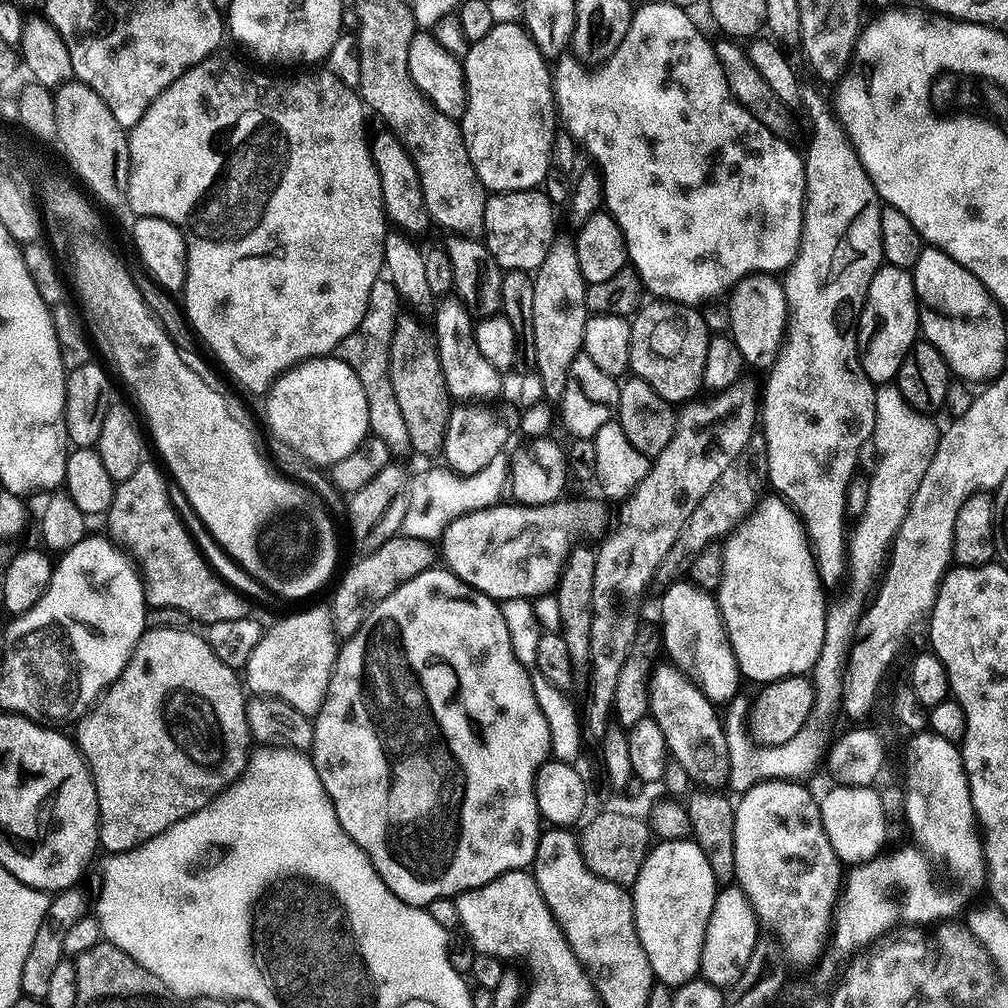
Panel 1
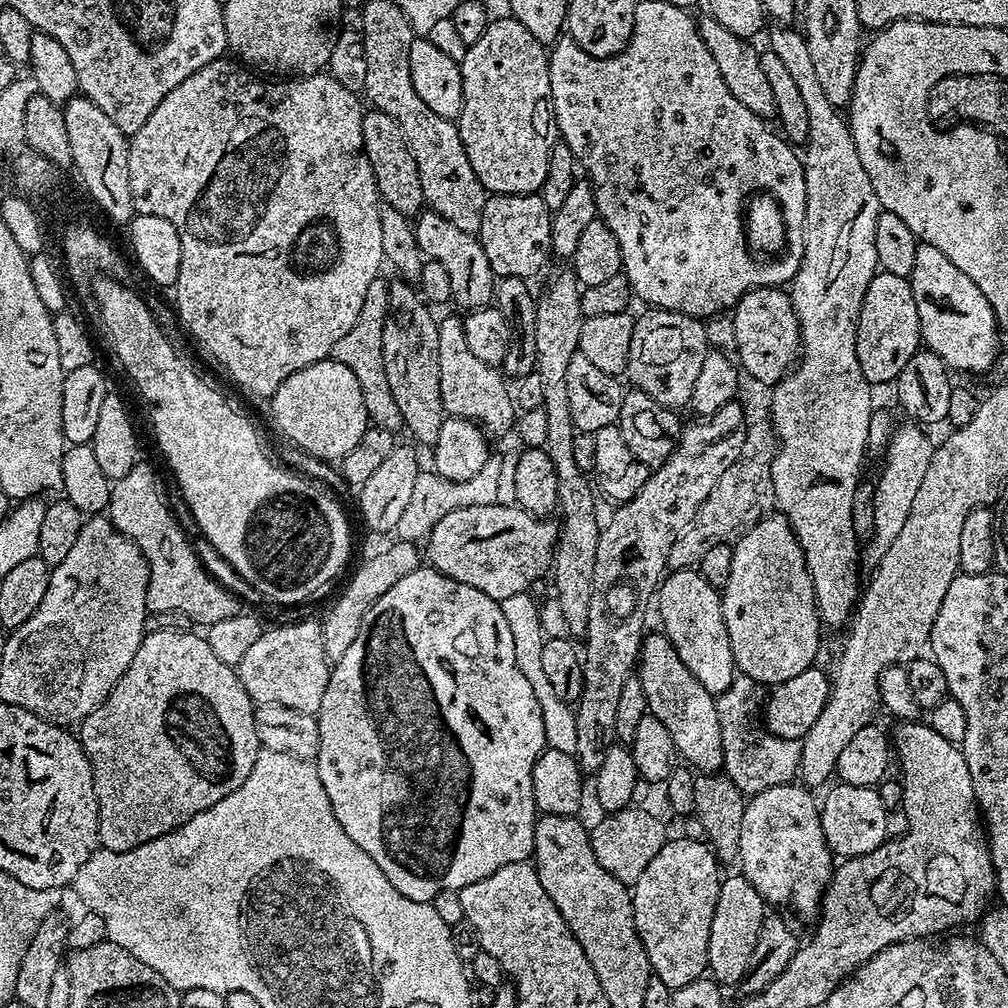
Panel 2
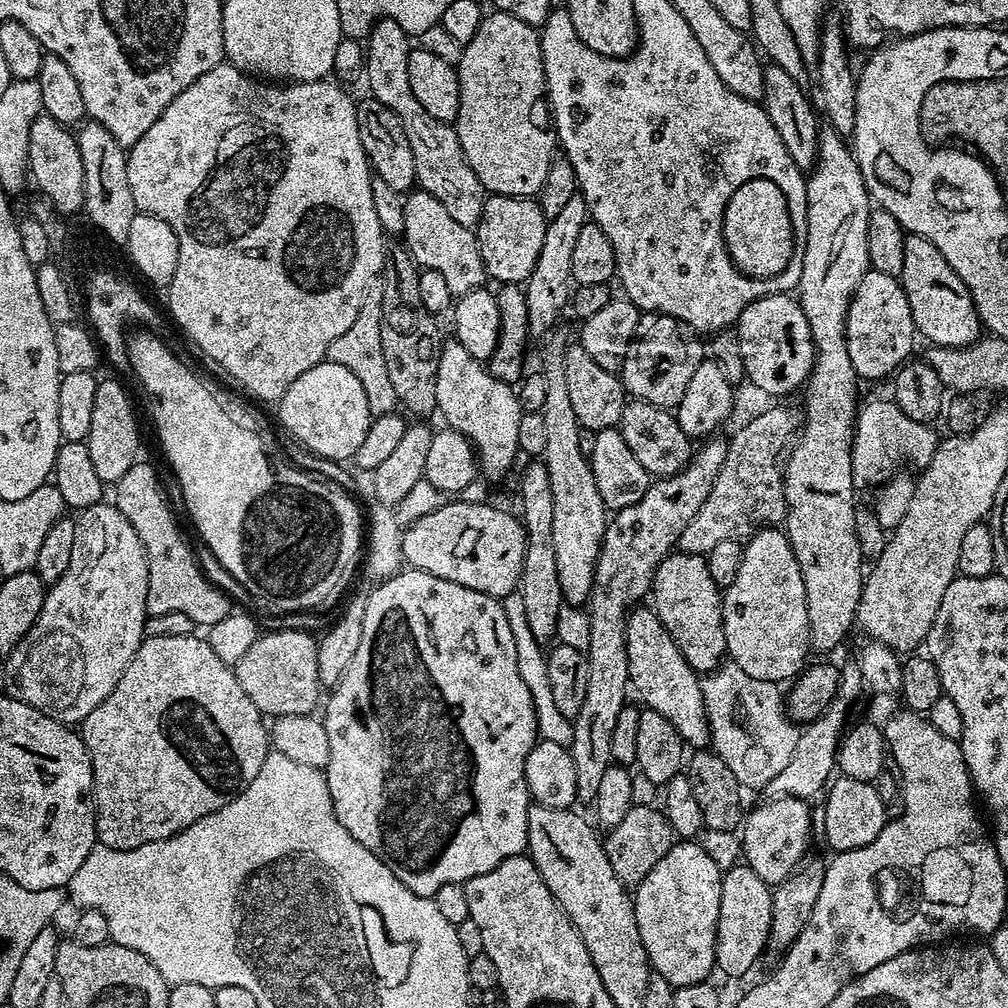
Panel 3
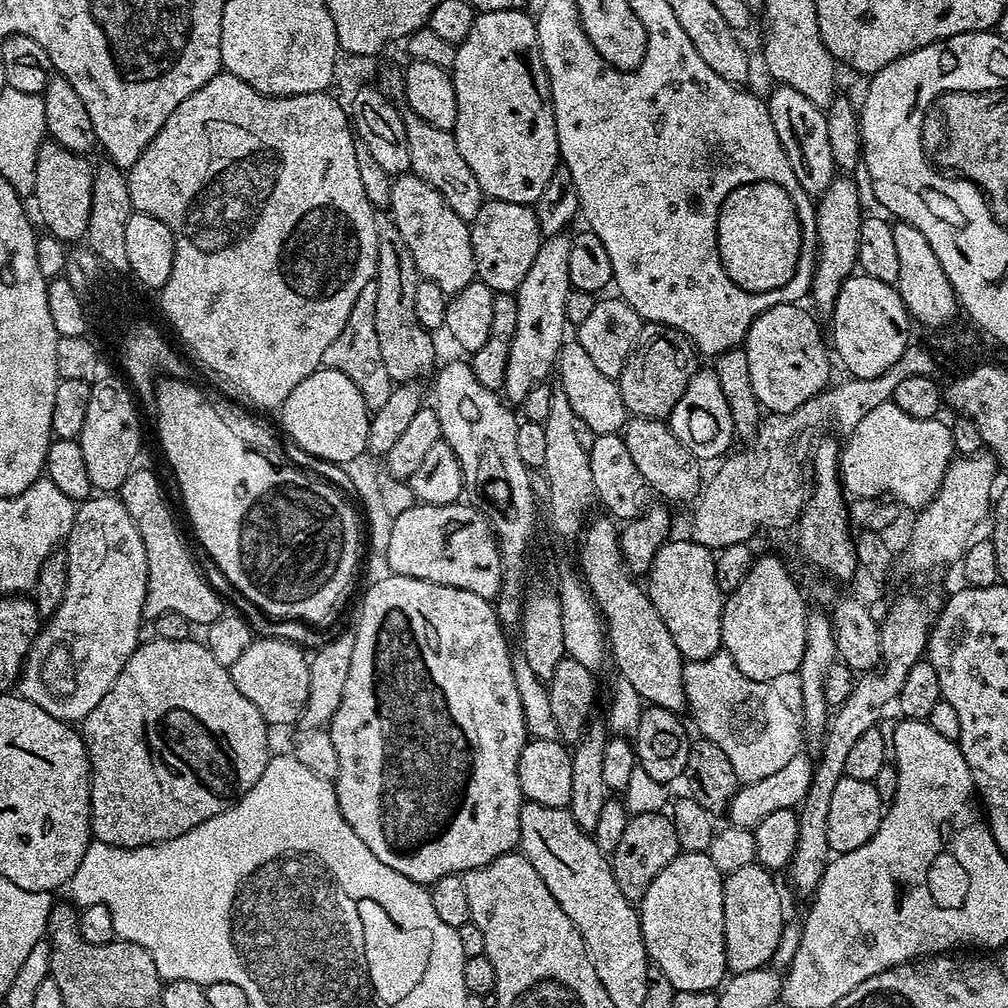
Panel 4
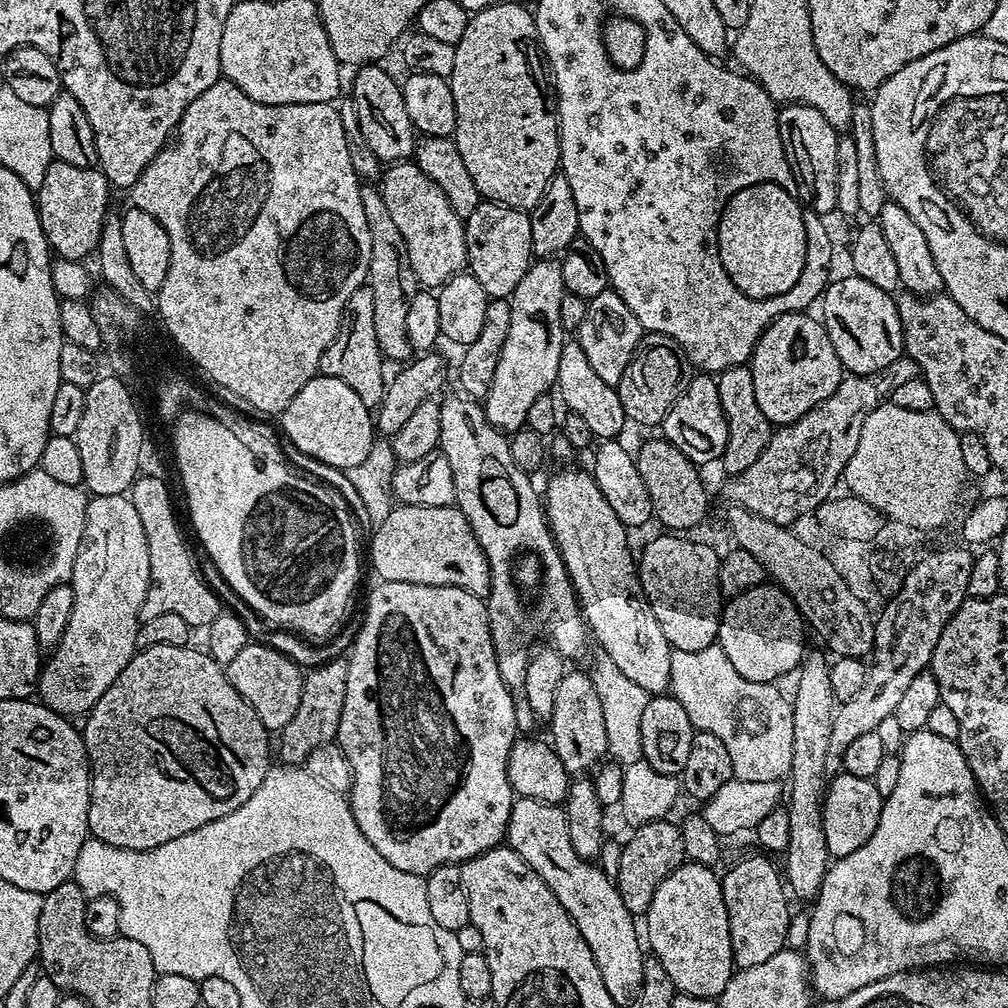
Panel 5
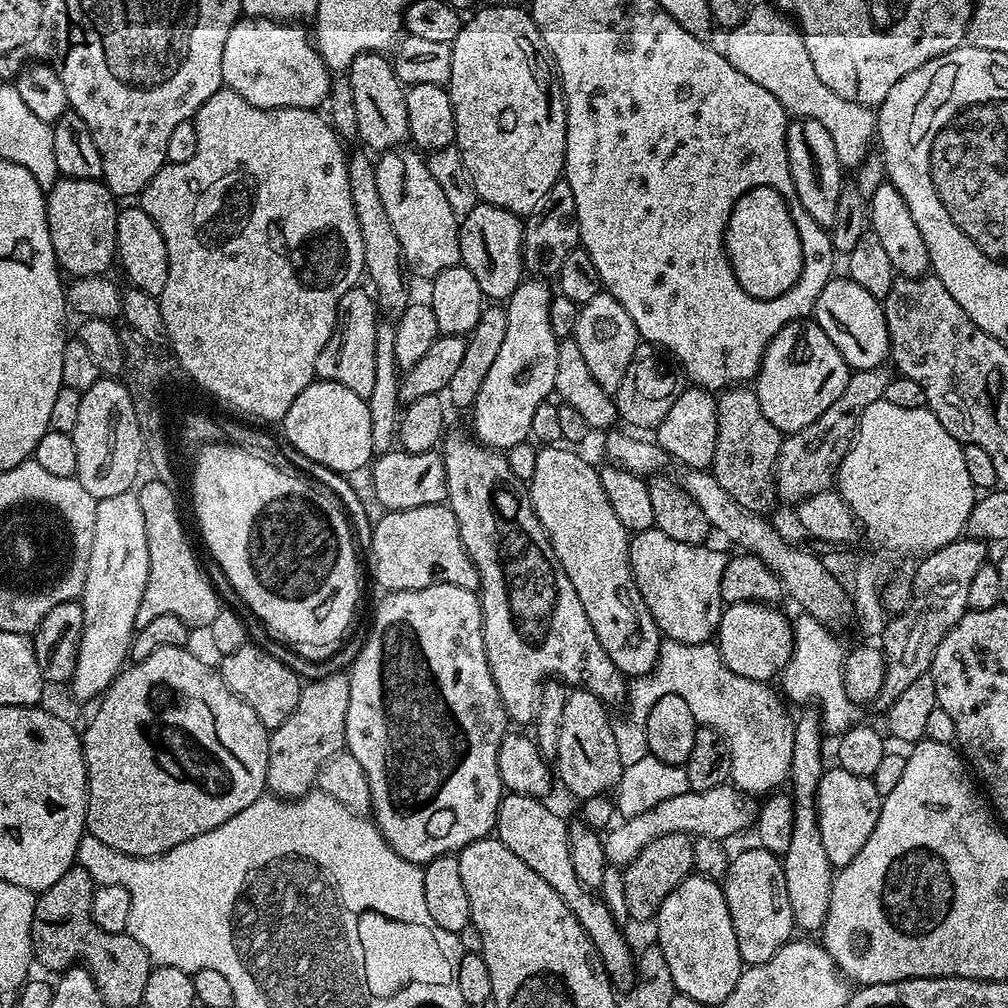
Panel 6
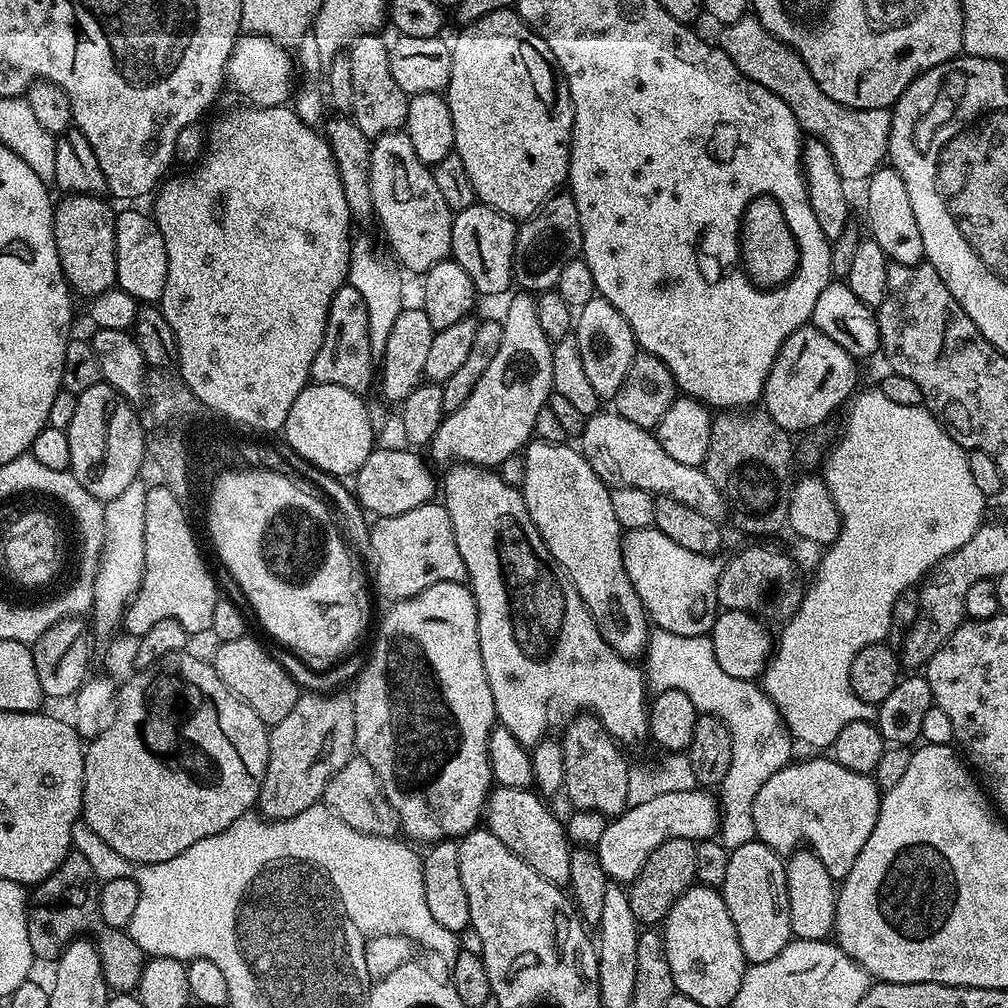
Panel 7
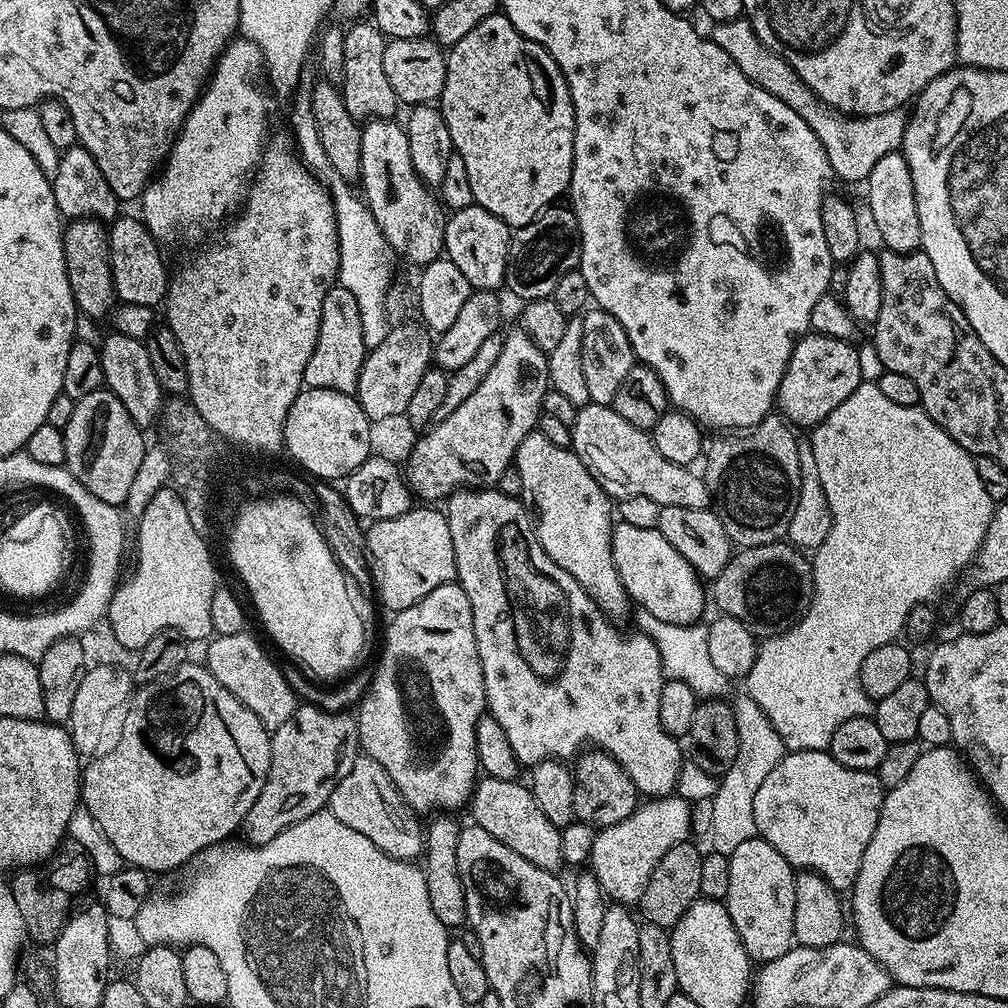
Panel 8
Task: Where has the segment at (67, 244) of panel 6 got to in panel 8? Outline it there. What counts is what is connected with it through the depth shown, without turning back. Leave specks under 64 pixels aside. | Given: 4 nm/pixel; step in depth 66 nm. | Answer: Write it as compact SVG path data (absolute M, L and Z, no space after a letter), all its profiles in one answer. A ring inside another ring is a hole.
M73 220L63 229L63 234L66 278L70 278L77 313L92 320L100 320L105 315L105 319L118 304L108 261L108 228L99 220Z

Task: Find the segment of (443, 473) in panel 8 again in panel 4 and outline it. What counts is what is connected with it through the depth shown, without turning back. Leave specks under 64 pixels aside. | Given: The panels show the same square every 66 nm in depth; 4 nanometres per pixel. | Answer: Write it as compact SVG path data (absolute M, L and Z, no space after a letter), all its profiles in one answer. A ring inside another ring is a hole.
M568 234L541 239L538 254L534 254L534 262L530 270L526 270L526 278L522 278L515 290L518 330L514 332L510 362L506 362L506 378L502 389L509 401L524 400L535 384L547 381L548 375L553 375L556 360L560 357L560 348L566 339L564 328L568 324L566 298L573 289L570 282L571 241L572 236Z

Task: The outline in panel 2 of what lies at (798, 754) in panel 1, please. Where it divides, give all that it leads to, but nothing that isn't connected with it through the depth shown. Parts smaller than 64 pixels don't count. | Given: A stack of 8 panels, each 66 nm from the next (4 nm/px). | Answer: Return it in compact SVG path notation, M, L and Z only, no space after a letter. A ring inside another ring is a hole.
M904 422L904 425L897 432L895 429L891 433L886 445L886 451L883 453L883 455L885 454L884 469L880 472L880 480L875 481L876 493L874 494L874 508L872 510L872 527L870 529L870 539L867 541L867 543L869 542L869 565L879 564L880 559L886 554L886 550L890 550L894 538L898 538L902 526L906 526L906 518L910 518L910 506L914 506L914 498L918 495L918 486L922 486L922 477L930 466L930 458L934 451L933 441L928 441L928 436L923 431L927 432L923 427L917 426L915 423Z

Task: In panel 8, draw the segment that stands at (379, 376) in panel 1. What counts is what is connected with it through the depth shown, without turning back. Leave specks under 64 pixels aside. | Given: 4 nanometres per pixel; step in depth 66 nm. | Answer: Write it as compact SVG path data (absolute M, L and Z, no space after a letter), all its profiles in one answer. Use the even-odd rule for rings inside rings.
M333 286L322 302L322 322L318 330L318 342L314 346L314 354L310 354L310 362L306 362L304 388L355 393L358 374L368 353L369 350L362 338L357 299L349 290Z

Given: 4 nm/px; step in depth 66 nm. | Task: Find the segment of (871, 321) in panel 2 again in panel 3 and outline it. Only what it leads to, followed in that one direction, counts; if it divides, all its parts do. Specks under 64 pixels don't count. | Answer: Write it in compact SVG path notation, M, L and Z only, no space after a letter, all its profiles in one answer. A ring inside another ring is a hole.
M867 272L850 302L846 322L846 350L850 352L857 377L861 381L891 377L911 357L908 355L915 340L918 340L916 323L899 279L881 272Z

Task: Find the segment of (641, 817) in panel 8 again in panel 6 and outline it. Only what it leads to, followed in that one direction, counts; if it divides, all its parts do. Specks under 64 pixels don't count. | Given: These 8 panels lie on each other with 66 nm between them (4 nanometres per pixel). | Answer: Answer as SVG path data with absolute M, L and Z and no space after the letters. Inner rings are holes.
M731 783L714 786L714 790L702 790L701 792L689 790L686 793L678 794L677 797L659 802L653 809L646 810L644 814L625 819L618 826L616 824L607 833L609 836L603 837L604 853L609 864L627 866L634 858L638 858L640 851L651 840L670 832L687 832L693 837L705 836L728 842L731 836L738 835L743 828L751 829L755 825L757 811L757 797L741 792Z

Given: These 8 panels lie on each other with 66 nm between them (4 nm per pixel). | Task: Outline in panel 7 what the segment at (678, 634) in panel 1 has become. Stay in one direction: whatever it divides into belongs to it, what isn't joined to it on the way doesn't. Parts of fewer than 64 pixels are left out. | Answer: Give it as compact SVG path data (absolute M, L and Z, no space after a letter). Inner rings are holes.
M654 526L633 528L625 531L622 536L622 562L626 566L626 575L630 577L630 583L634 585L634 590L642 602L644 613L656 628L670 630L670 634L707 636L711 633L718 615L716 591L722 567L721 561L718 562L716 559L715 555L694 554L694 550L678 546L678 542L666 538L666 534L662 534L662 530Z

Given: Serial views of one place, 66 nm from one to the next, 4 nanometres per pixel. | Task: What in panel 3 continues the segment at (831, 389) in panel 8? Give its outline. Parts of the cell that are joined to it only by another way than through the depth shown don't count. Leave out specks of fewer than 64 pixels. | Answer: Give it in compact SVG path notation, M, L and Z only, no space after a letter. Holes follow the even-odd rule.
M783 292L758 298L742 310L734 331L742 346L747 383L752 383L758 391L768 396L788 396L791 392L799 393L808 383L808 375L816 361L816 347L799 299Z

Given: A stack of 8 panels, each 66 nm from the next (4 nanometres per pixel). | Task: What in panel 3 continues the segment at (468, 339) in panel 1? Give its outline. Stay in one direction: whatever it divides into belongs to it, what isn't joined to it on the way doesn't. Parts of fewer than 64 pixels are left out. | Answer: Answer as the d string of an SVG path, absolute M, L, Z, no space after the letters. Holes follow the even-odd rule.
M454 338L445 339L440 349L436 406L439 415L444 415L443 423L455 432L461 432L472 444L479 471L489 481L500 480L511 470L520 452L518 422L522 413L519 395L513 385L498 382L490 375L487 367L475 360Z

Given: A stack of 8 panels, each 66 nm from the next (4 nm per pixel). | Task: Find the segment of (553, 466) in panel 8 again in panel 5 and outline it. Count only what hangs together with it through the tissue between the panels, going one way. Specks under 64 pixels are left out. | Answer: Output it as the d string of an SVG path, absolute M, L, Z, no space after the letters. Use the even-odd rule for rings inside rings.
M588 470L554 473L548 480L548 489L543 489L542 500L546 505L548 526L556 539L556 549L568 571L572 591L582 619L590 629L591 639L600 643L599 651L610 654L614 666L618 666L630 682L642 686L642 690L649 694L667 693L670 688L670 658L674 650L666 642L666 634L662 634L662 626L658 626L658 618L654 618L654 610L650 610L650 602L640 585L638 560L634 548L632 552L628 545L629 529L618 522L618 514L614 514L606 498L602 498L602 490L598 490L598 482L594 482Z

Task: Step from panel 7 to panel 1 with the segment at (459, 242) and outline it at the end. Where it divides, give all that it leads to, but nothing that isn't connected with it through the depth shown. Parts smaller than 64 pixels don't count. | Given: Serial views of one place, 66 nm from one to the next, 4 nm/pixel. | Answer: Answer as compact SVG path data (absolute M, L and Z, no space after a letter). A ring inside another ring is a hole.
M539 187L489 195L484 215L482 243L488 247L494 262L498 262L501 270L535 273L546 258L552 241L558 236L555 211L557 212L557 209L552 199Z

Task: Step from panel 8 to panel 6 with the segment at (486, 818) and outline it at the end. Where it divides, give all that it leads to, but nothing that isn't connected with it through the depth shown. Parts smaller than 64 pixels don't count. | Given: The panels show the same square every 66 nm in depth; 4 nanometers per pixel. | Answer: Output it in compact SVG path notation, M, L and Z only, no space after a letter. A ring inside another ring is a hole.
M505 795L498 806L495 835L511 852L518 854L518 858L522 858L522 862L526 862L526 866L530 866L530 870L538 874L538 878L543 878L544 881L550 882L550 886L554 886L558 898L566 902L566 906L574 914L574 918L578 918L582 930L595 946L602 966L608 972L608 979L612 981L613 989L631 989L636 983L634 948L631 948L620 934L621 927L613 919L603 898L595 891L585 888L582 882L578 882L578 874L574 874L574 866L570 862L565 817L551 812L544 803L543 799L535 796Z

